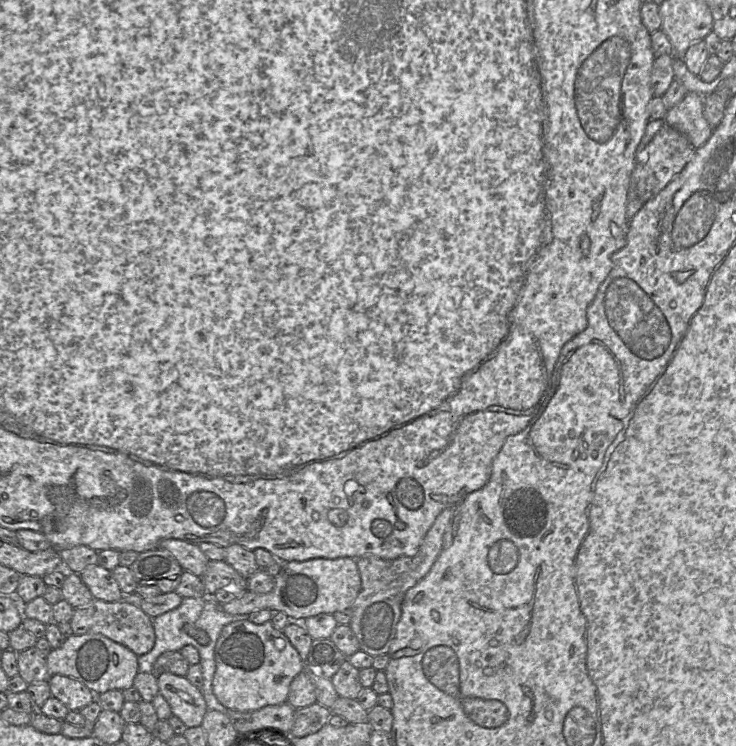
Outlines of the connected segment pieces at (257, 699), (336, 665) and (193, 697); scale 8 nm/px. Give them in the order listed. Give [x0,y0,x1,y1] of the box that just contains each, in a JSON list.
[[213,620,304,712],[305,638,346,679],[157,673,208,728]]

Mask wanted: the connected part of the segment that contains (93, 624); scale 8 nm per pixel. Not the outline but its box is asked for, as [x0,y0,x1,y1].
[70,599,155,656]

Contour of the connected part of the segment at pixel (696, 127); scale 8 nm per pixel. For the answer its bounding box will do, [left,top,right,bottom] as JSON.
[665,92,713,148]

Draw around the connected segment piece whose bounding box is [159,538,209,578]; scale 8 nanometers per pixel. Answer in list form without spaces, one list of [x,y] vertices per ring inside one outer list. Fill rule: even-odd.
[[[167,538],[160,541],[159,547],[170,552],[184,571],[189,571],[200,578],[205,573],[209,559],[197,544]]]

